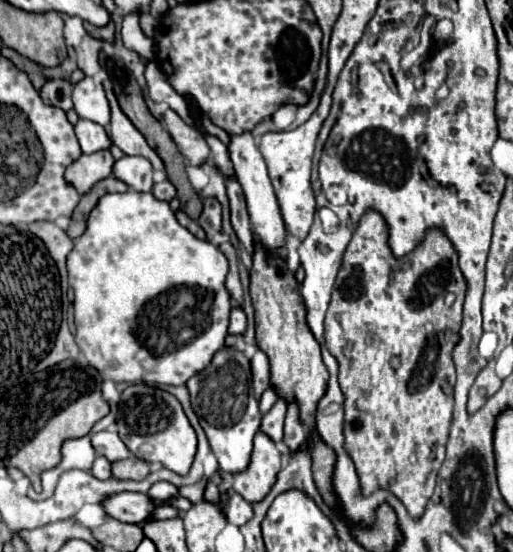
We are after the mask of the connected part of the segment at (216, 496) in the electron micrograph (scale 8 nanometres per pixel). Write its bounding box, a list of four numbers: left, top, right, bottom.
[203,473,223,507]

